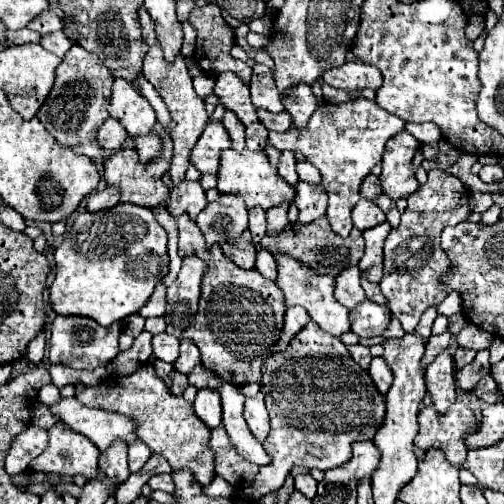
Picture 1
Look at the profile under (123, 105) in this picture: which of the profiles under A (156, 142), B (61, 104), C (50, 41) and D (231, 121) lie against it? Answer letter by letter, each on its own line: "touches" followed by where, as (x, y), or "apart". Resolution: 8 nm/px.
A: touches (142, 134)
B: touches (109, 97)
C: apart
D: apart

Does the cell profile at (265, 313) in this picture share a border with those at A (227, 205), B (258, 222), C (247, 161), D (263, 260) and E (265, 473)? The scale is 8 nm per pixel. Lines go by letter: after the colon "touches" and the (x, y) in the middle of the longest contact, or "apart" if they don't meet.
A: touches (203, 237)
B: apart
C: apart
D: touches (264, 276)
E: touches (264, 364)

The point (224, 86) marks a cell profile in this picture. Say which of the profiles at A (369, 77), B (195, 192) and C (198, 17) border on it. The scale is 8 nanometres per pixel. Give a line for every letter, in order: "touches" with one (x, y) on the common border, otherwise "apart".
A: apart
B: apart
C: touches (236, 73)

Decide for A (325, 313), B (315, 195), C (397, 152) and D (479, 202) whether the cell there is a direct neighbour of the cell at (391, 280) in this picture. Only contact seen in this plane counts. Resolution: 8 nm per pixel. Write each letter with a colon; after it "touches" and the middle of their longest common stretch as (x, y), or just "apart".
A: apart
B: apart
C: touches (413, 191)
D: touches (468, 202)

